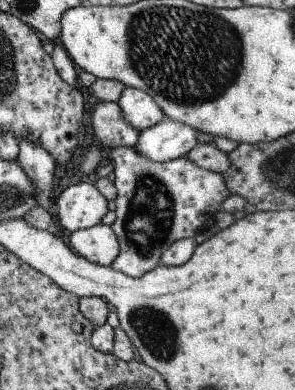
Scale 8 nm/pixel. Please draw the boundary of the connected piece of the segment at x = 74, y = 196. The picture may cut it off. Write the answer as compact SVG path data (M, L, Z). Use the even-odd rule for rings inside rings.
M80 181L69 185L56 198L58 223L70 233L94 227L106 215L106 203L92 183Z

